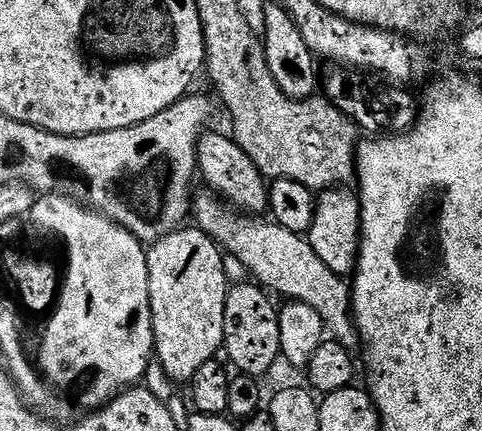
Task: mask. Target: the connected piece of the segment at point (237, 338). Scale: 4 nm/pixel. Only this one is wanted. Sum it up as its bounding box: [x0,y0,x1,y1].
[224,283,281,376]

